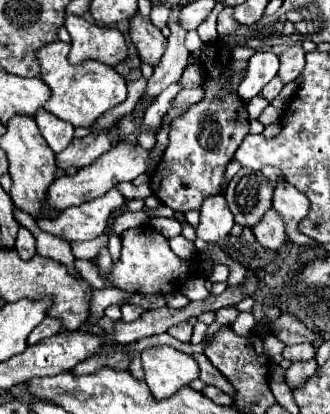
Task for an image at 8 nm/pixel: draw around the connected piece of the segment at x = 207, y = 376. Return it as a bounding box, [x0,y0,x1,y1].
[193,354,233,394]

